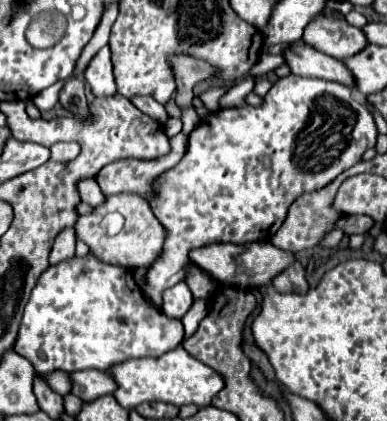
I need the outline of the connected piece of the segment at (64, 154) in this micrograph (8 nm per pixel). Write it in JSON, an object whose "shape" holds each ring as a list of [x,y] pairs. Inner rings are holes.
{"shape":[[[62,147],[62,149],[50,149],[50,159],[52,161],[72,161],[80,153],[80,147]]]}

